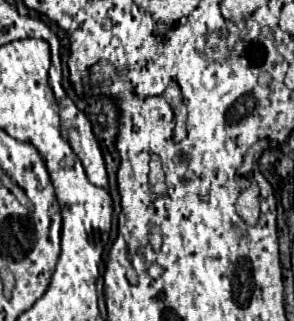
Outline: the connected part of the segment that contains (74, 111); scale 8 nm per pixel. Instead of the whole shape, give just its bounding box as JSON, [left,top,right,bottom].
[44,25,108,187]

